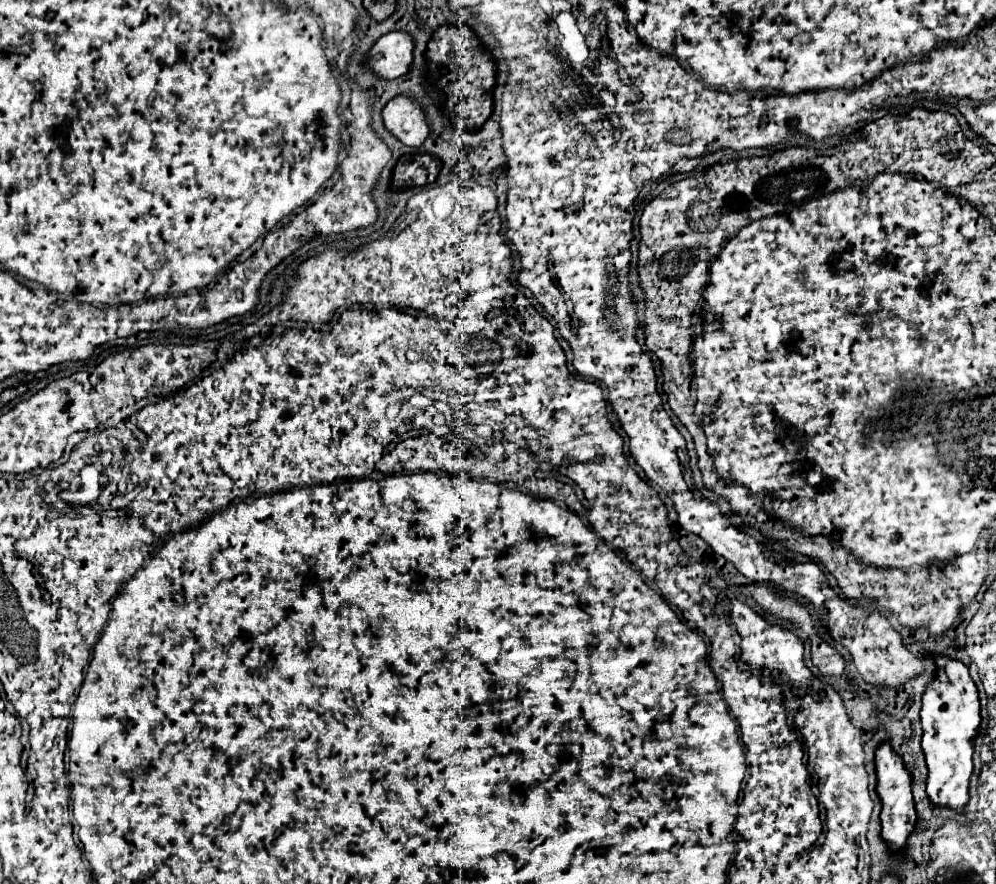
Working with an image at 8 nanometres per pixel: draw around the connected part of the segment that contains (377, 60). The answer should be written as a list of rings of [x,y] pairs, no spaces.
[[[390,31],[382,35],[368,53],[368,67],[382,79],[396,79],[410,71],[414,39],[406,31]]]

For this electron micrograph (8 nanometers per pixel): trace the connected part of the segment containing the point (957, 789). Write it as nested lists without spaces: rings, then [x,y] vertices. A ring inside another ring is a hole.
[[[930,653],[930,657],[934,659],[936,665],[936,673],[932,683],[926,687],[924,697],[922,697],[922,749],[926,755],[926,763],[928,763],[928,783],[926,783],[926,793],[930,797],[930,801],[934,805],[942,805],[942,807],[950,807],[958,813],[964,811],[966,803],[968,803],[968,779],[972,775],[972,755],[974,755],[974,737],[976,737],[976,729],[980,725],[980,699],[978,699],[978,689],[968,673],[968,667],[952,657],[936,657],[934,653]]]

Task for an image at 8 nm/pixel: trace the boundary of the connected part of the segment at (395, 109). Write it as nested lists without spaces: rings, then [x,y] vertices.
[[[406,95],[394,97],[382,111],[384,125],[408,147],[420,147],[428,135],[430,125],[426,121],[426,113],[422,105]]]

